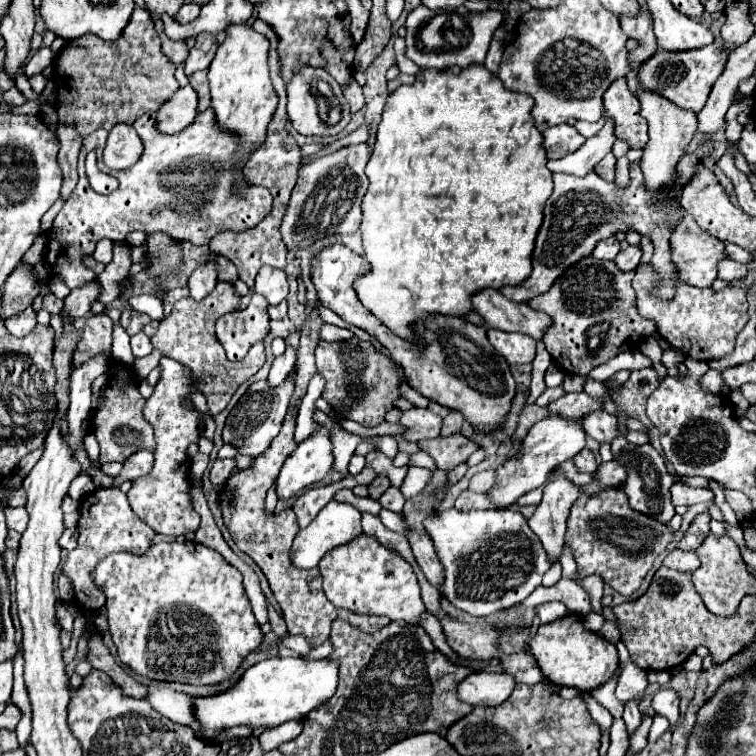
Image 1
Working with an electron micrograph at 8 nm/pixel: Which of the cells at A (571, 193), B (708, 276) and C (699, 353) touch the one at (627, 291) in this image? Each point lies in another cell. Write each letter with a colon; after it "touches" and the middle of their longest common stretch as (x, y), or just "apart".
A: touches (558, 276)
B: apart
C: touches (636, 306)

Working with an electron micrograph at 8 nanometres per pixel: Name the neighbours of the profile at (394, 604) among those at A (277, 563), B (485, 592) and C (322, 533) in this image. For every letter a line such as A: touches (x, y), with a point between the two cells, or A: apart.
A: touches (345, 608)
B: apart
C: touches (336, 546)

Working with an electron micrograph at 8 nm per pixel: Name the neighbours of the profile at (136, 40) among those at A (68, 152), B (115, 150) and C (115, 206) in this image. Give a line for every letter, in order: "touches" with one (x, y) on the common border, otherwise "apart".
A: touches (72, 127)
B: touches (119, 123)
C: touches (94, 130)

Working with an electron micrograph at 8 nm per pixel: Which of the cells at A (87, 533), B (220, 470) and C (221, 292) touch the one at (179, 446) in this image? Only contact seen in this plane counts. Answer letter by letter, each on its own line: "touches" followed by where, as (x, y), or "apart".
A: touches (138, 516)
B: apart
C: touches (185, 368)

